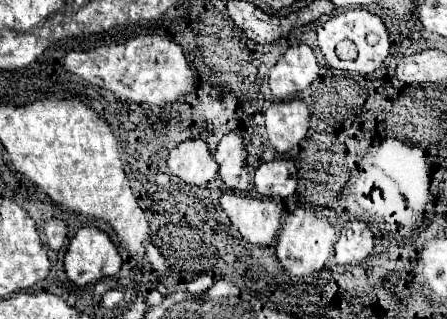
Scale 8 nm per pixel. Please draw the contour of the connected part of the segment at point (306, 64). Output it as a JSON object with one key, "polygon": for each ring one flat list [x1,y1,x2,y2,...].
{"polygon":[[305,43,291,45,275,63,269,73,269,87,279,101,291,99,301,93,319,75,315,53]]}

